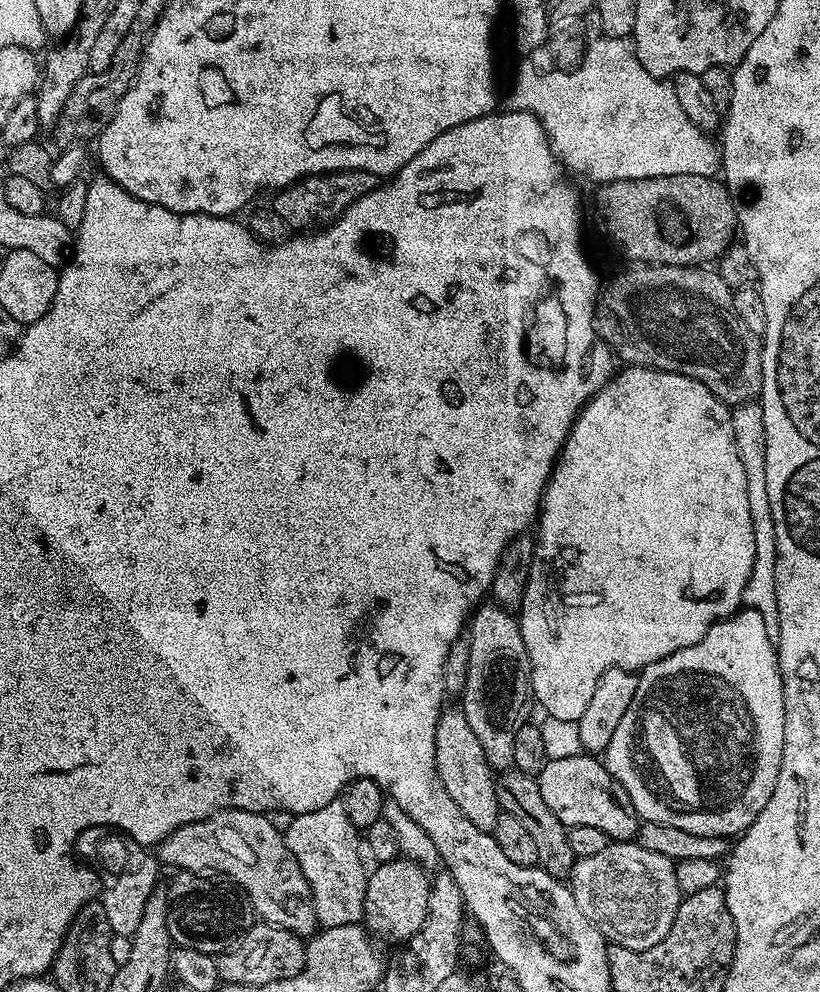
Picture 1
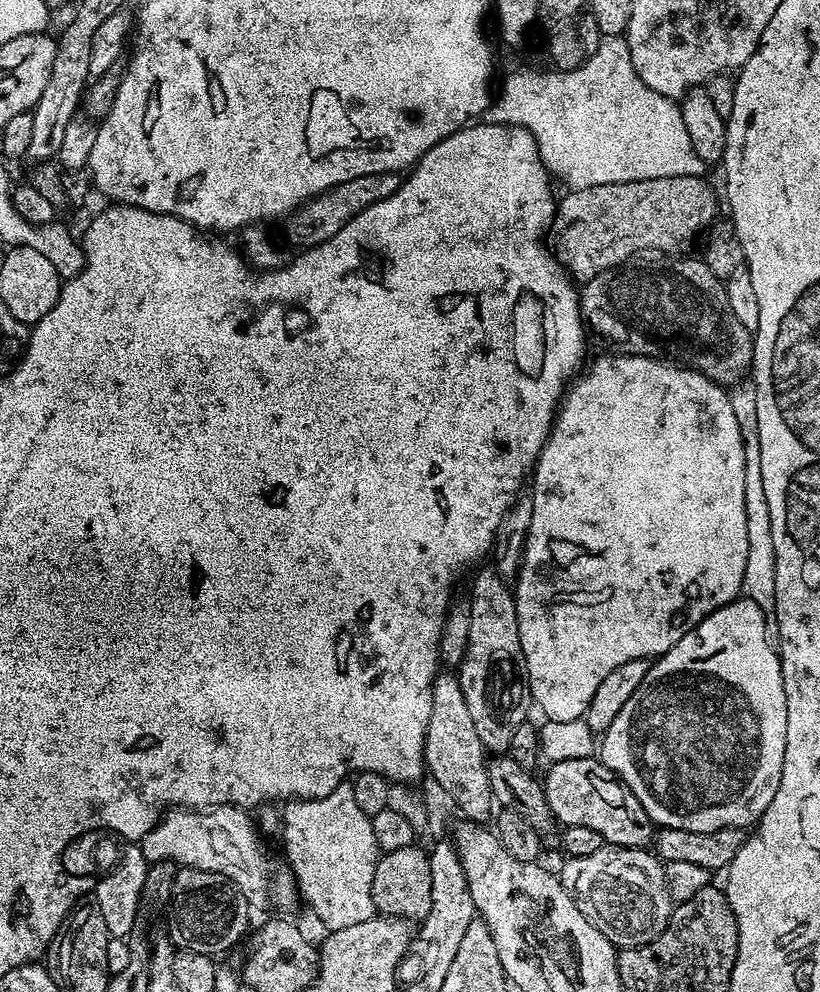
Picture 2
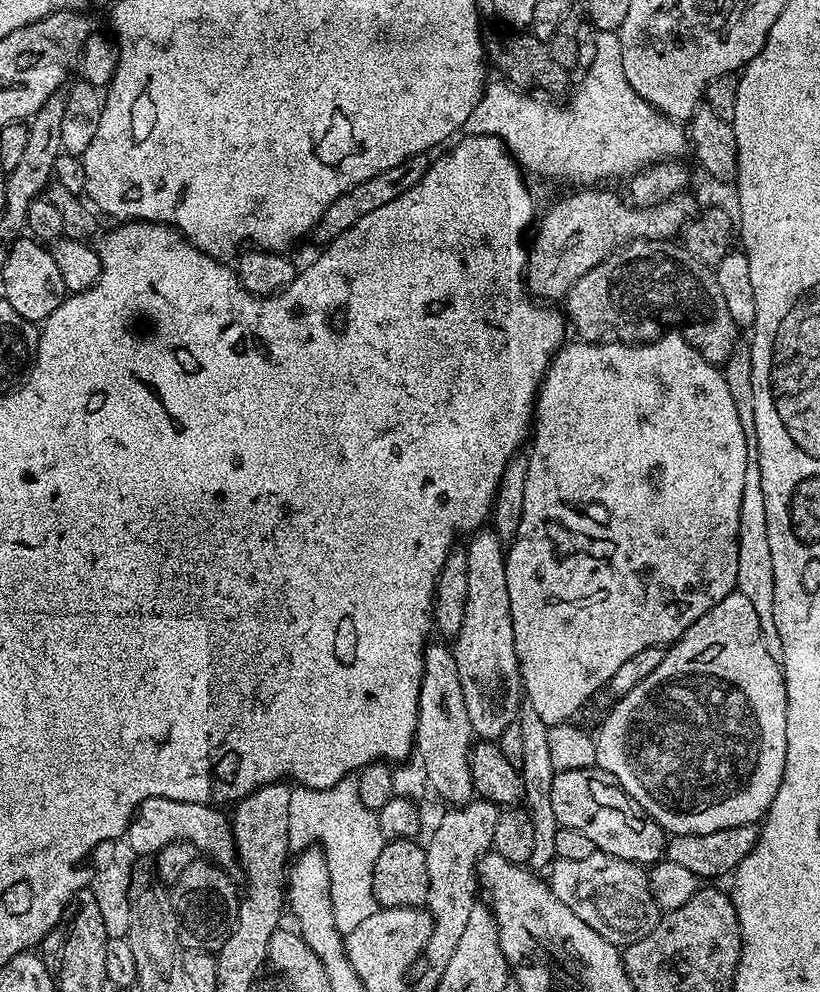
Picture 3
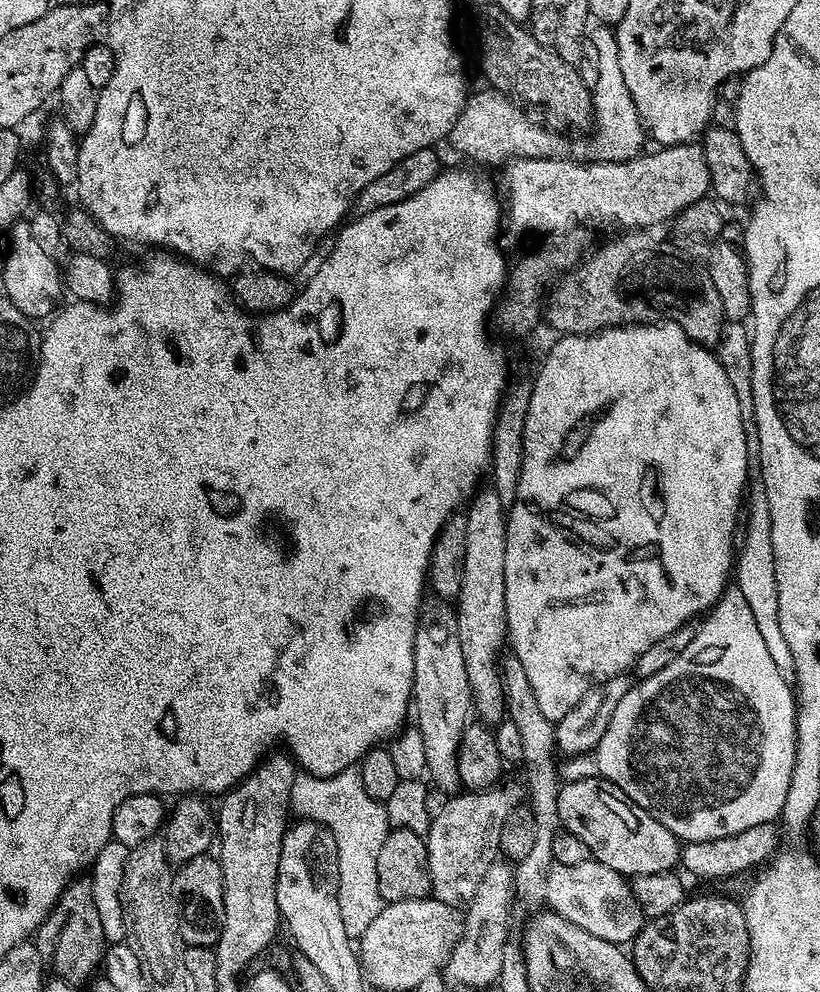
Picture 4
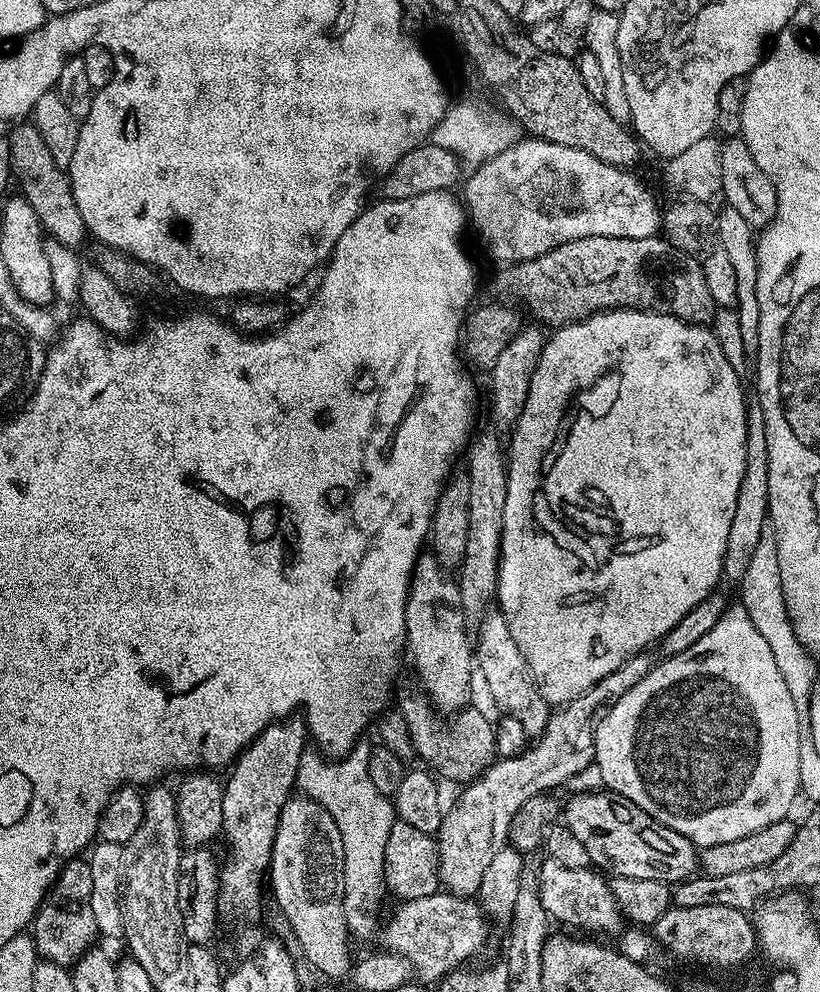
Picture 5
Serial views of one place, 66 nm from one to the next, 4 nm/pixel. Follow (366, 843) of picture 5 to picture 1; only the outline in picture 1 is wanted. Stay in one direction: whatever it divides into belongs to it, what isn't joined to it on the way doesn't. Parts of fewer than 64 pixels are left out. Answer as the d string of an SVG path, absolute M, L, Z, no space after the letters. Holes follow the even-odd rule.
M343 799L330 801L322 810L292 816L289 821L288 828L283 829L284 841L302 874L306 874L317 921L324 928L360 924L364 918L368 872L364 868L361 833L346 814Z

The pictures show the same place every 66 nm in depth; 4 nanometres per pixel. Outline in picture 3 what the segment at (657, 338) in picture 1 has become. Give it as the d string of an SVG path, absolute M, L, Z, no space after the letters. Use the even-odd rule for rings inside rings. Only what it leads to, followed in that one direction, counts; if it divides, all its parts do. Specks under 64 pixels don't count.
M635 240L624 248L616 249L610 258L598 262L594 270L586 270L578 282L568 292L566 303L566 320L569 325L576 327L581 341L590 344L614 344L617 342L640 342L649 335L647 316L668 324L669 329L679 332L706 362L722 366L730 358L738 343L738 327L730 316L729 307L722 296L722 290L716 281L713 269L705 266L689 256L683 247L662 240Z

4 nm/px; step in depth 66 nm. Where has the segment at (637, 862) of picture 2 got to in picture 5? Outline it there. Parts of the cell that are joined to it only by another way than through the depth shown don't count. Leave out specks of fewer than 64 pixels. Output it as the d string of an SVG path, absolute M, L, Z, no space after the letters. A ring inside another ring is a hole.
M545 859L543 863L544 865L539 865L538 868L540 897L542 906L555 923L557 920L558 923L569 924L572 928L585 928L588 932L613 932L613 934L619 933L625 927L626 917L614 898L612 885L599 871L591 867L570 870L570 866L562 866L550 859Z

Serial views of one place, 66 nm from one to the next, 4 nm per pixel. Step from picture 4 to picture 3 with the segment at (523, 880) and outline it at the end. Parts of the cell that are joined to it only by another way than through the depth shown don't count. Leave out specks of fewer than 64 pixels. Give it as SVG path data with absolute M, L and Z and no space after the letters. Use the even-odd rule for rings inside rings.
M530 710L521 711L518 723L522 730L522 746L524 748L522 762L518 766L520 776L524 780L523 801L534 822L534 850L530 854L527 867L540 874L543 873L543 868L544 871L551 869L552 862L556 859L554 834L558 825L554 818L554 806L550 803L550 786L554 782L556 771L553 764L550 763L550 734L548 733L550 726L546 722L542 722L542 718L538 718L538 714L534 714Z

